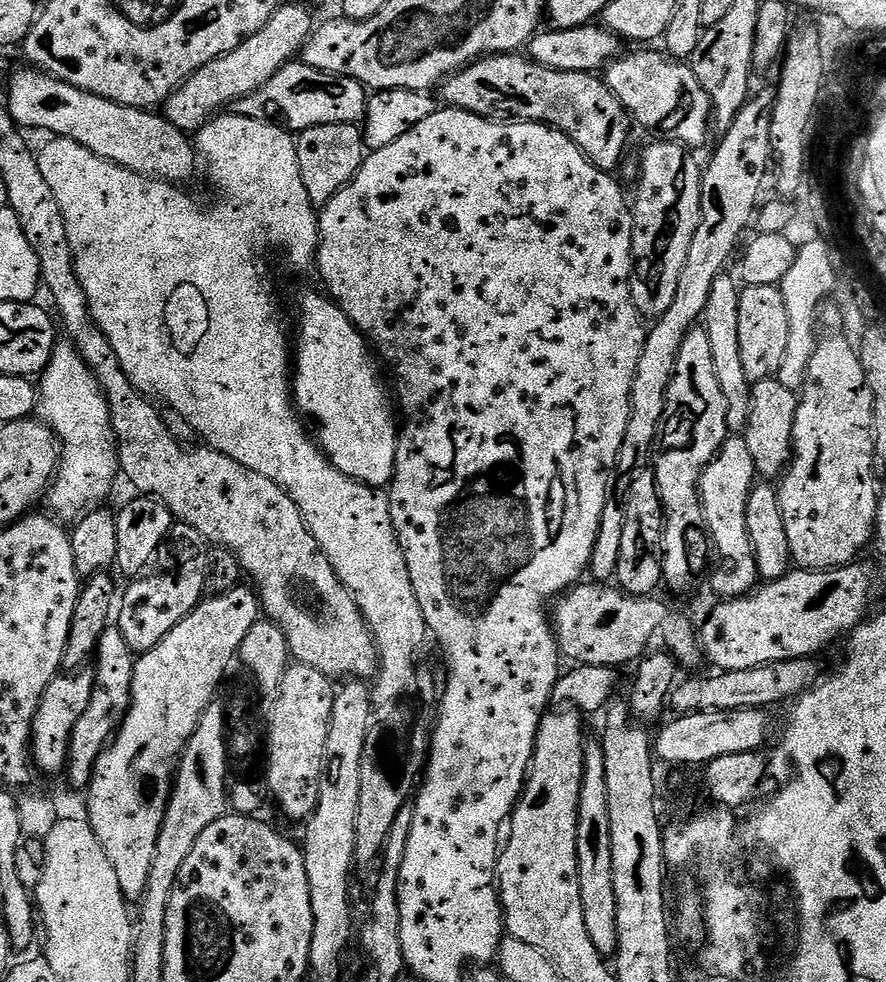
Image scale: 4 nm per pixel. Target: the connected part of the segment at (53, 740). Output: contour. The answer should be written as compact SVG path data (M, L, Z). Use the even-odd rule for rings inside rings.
M88 666L75 672L59 674L46 686L32 724L31 763L37 773L45 772L48 776L56 776L67 769L72 735L95 694L96 674Z

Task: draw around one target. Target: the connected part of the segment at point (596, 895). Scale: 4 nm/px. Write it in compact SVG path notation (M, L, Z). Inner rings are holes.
M599 743L584 745L584 773L578 802L576 857L578 858L578 890L582 890L582 918L586 918L586 934L605 958L615 957L618 946L618 898L614 898L614 853L610 839L610 801L606 798L606 758Z

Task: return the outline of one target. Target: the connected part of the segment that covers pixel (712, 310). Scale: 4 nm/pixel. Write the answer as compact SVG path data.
M725 274L714 278L714 287L710 290L710 299L706 301L706 310L702 317L702 327L706 338L710 338L710 358L714 358L714 374L718 374L718 386L722 389L722 398L726 398L729 433L740 434L750 418L753 381L746 378L746 370L742 367L742 349L738 343L738 302L741 285L737 277L732 276Z

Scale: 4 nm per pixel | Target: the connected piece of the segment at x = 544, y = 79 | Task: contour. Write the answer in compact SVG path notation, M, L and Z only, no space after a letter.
M493 54L473 60L471 64L452 73L443 81L445 105L461 108L479 116L489 118L499 117L499 112L505 112L505 117L518 120L533 120L535 124L548 124L567 136L584 151L586 158L595 168L609 174L615 173L620 159L624 156L624 147L628 144L628 124L630 117L618 102L618 98L610 91L599 75L591 72L567 72L566 70L552 70L541 64L535 64L524 54Z

